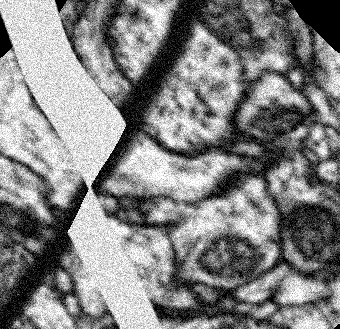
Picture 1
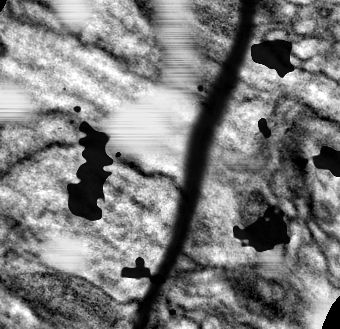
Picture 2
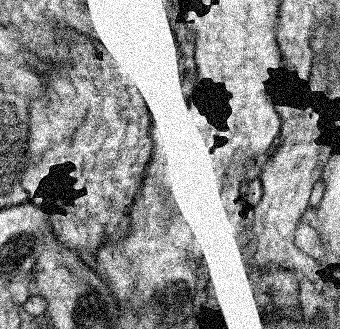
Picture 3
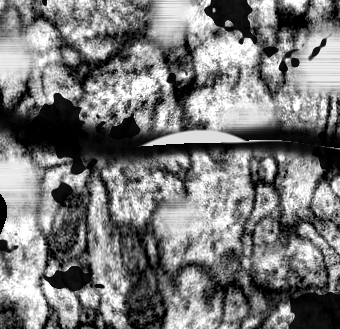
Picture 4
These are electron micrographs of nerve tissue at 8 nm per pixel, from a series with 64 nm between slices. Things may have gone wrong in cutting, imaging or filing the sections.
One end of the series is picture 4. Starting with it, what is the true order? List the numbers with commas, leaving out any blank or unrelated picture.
4, 3, 2, 1

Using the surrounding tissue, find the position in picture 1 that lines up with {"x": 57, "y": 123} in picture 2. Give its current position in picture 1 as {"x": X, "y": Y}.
{"x": 97, "y": 72}

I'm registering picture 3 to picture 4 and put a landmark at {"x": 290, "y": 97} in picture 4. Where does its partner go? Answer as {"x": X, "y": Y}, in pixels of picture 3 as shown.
{"x": 297, "y": 114}

